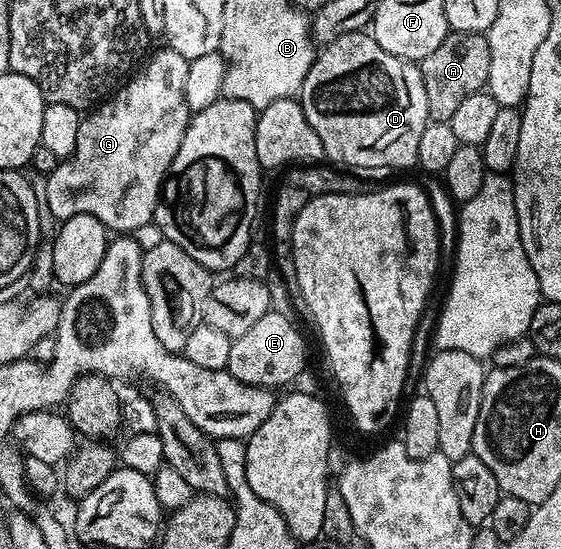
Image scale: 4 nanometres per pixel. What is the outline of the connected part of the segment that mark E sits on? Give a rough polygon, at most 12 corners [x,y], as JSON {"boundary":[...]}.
{"boundary":[[269,310],[232,339],[226,369],[277,388],[304,370],[304,338]]}

